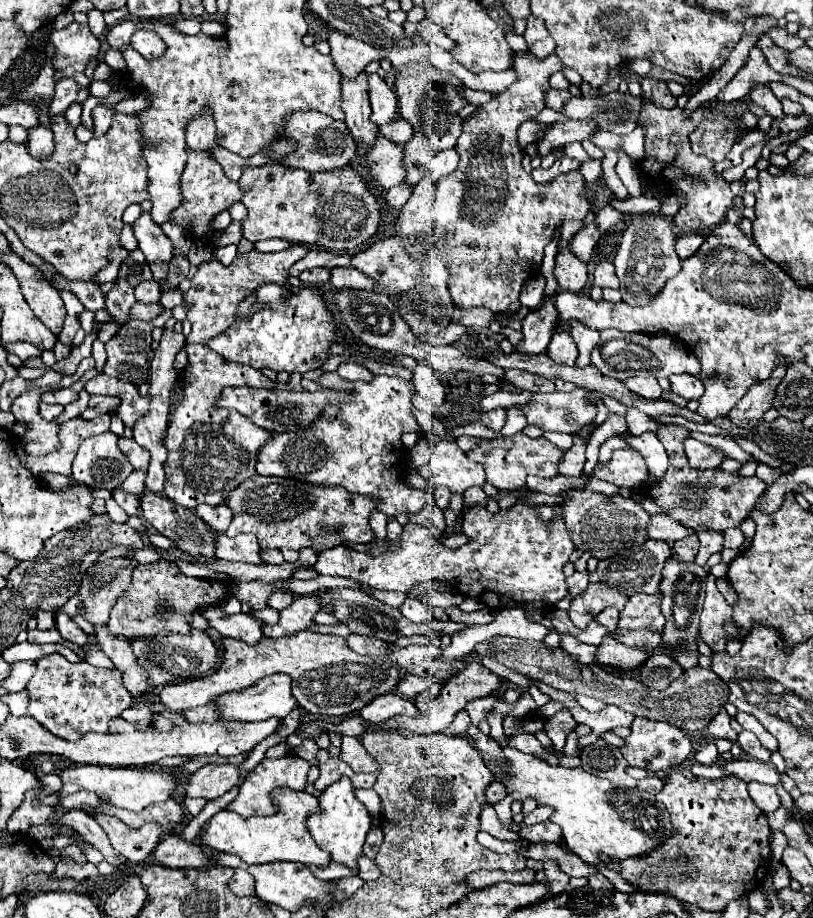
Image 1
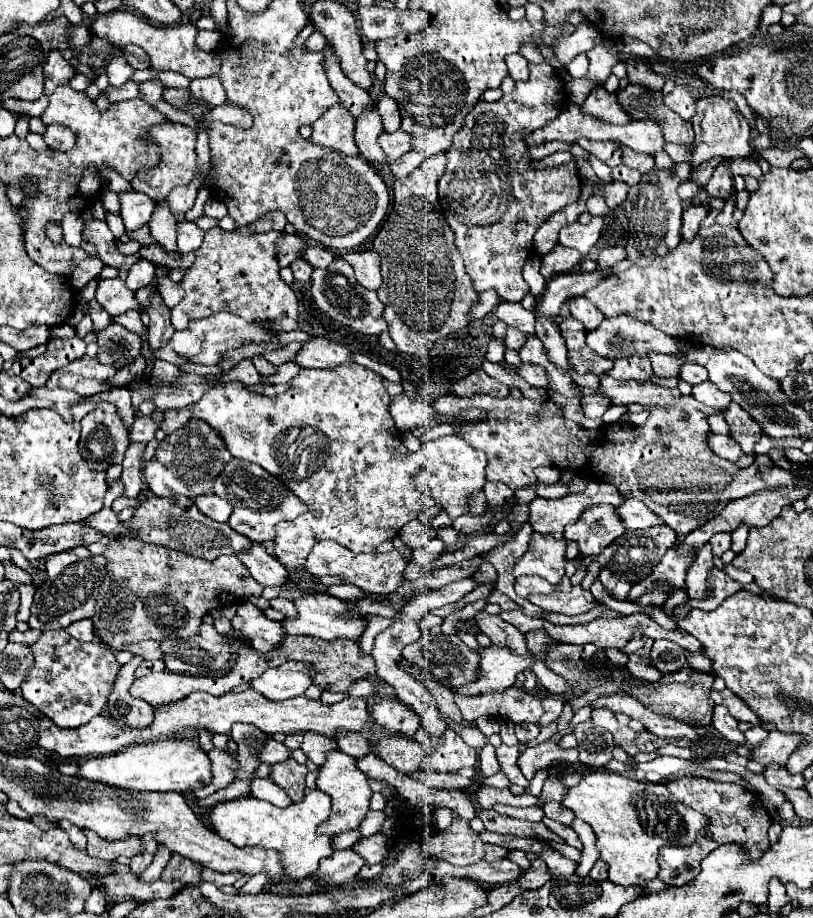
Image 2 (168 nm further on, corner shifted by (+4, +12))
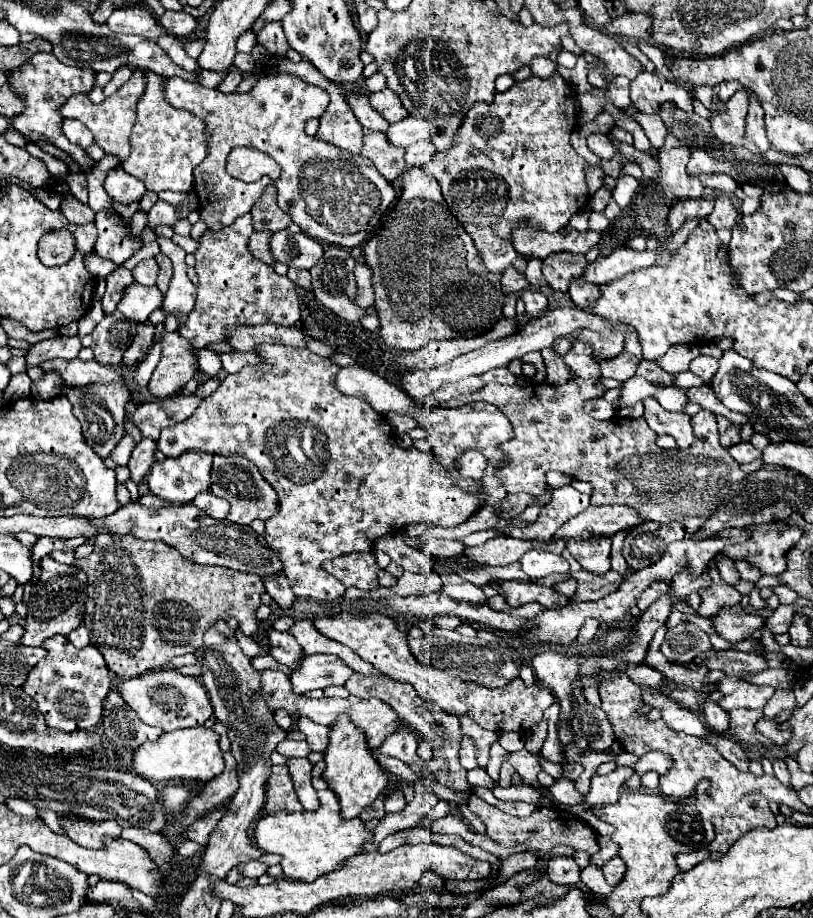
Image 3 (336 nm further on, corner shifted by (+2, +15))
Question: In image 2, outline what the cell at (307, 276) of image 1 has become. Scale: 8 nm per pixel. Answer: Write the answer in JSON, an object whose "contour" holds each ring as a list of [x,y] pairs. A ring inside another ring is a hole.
{"contour":[[[300,259],[300,261],[294,261],[292,265],[290,265],[290,269],[292,269],[292,273],[294,273],[294,279],[296,281],[310,281],[310,275],[312,275],[312,267],[304,261],[304,259]]]}

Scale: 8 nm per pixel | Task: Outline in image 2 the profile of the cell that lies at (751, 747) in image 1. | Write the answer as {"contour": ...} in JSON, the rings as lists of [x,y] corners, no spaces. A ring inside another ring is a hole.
{"contour":[[[750,727],[744,735],[746,735],[746,743],[750,747],[756,747],[756,745],[760,745],[768,737],[768,731],[764,727]]]}

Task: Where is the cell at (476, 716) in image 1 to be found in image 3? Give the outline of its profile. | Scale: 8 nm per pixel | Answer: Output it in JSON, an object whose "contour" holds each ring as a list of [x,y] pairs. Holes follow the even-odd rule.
{"contour":[[[342,612],[334,618],[316,618],[314,626],[318,628],[320,634],[324,634],[330,640],[342,642],[348,646],[352,652],[356,652],[362,660],[374,664],[380,672],[386,676],[398,680],[398,682],[408,682],[414,686],[414,690],[430,702],[436,702],[444,712],[452,716],[470,716],[474,722],[478,722],[482,728],[494,730],[494,732],[520,732],[526,734],[532,726],[536,726],[542,720],[544,710],[556,700],[552,692],[534,682],[532,686],[526,686],[522,678],[516,678],[508,682],[504,688],[484,688],[474,682],[464,682],[460,678],[452,678],[444,674],[442,670],[436,670],[434,666],[426,666],[414,658],[414,654],[408,648],[406,634],[400,632],[394,624],[392,618],[386,618],[382,614],[350,614]]]}

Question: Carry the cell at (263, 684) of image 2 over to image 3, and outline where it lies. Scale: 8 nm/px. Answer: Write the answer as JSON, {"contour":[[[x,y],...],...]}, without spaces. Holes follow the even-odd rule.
{"contour":[[[314,654],[304,656],[300,662],[300,668],[292,672],[290,680],[296,694],[304,694],[316,688],[328,688],[328,686],[344,686],[354,670],[344,664],[338,656],[328,654]]]}

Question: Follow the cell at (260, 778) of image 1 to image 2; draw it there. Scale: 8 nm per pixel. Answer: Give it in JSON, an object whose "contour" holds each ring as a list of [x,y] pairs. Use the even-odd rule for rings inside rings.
{"contour":[[[288,757],[282,763],[270,765],[268,779],[272,779],[282,791],[286,791],[286,795],[292,799],[292,803],[298,803],[304,797],[304,789],[306,789],[304,777],[306,777],[306,773],[308,773],[306,765],[300,765],[292,757]]]}

